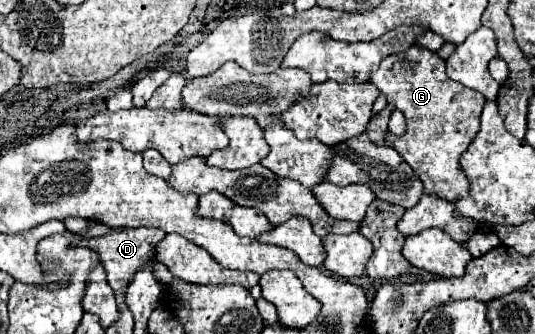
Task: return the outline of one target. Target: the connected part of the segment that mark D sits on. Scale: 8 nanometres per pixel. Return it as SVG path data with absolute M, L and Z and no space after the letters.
M138 227L138 229L112 229L110 233L102 235L102 237L92 237L86 239L86 247L94 249L100 255L102 265L106 267L106 275L108 275L108 285L114 291L122 291L130 285L132 277L136 271L140 271L146 263L150 263L156 255L156 247L158 243L166 237L166 233L162 229L148 229L148 227Z

